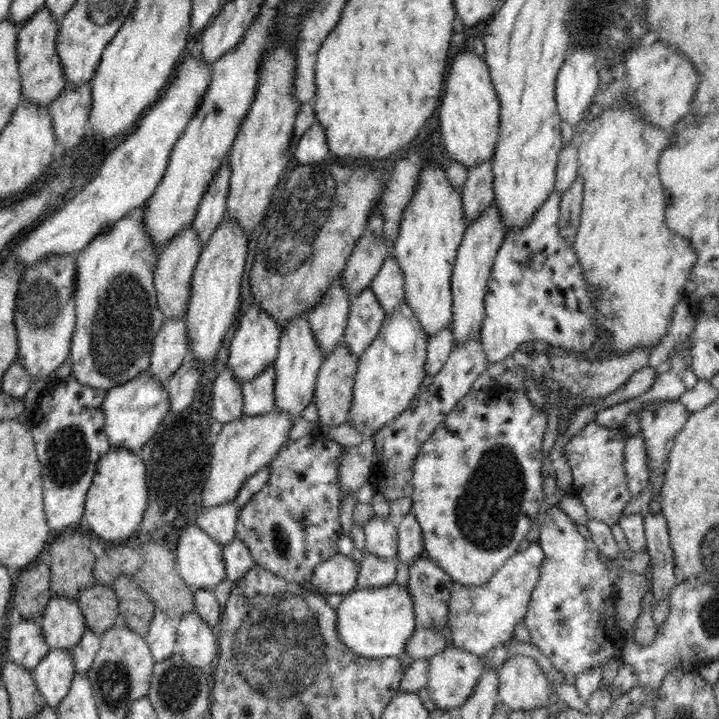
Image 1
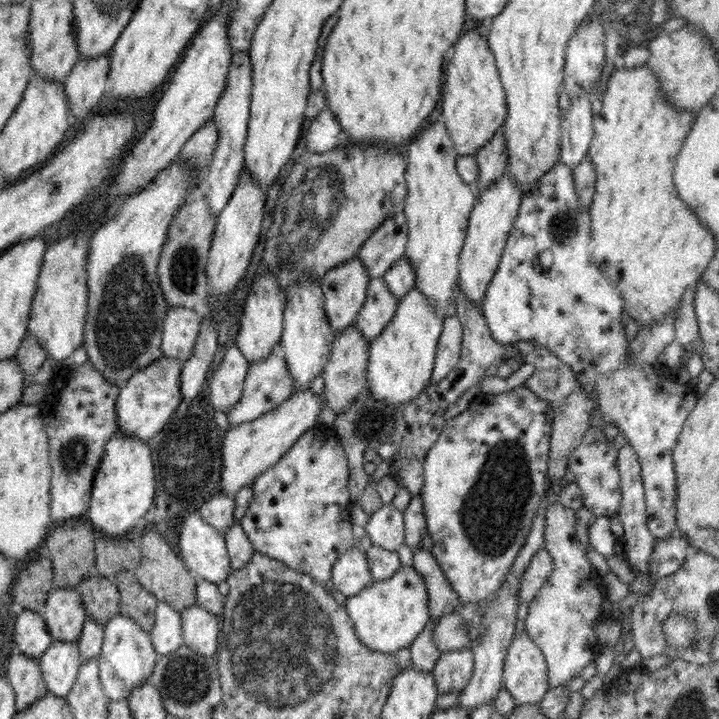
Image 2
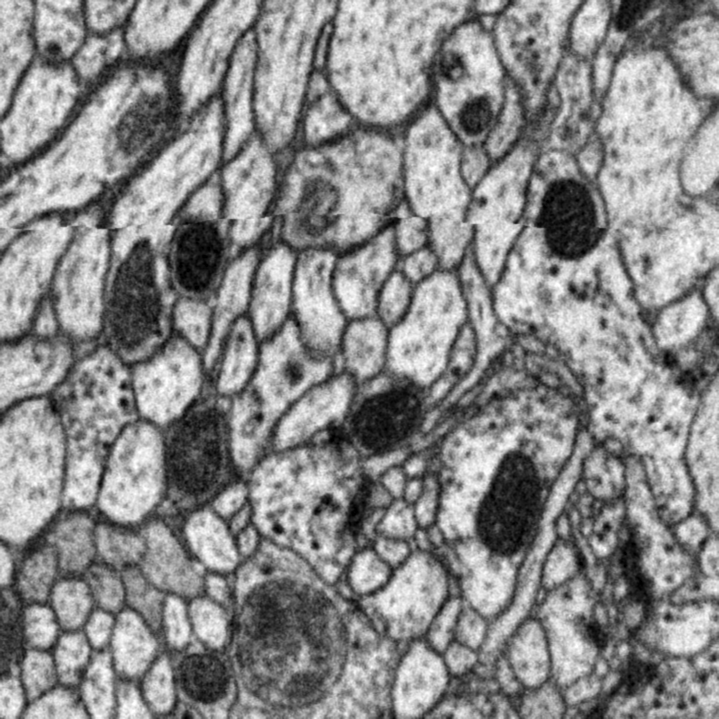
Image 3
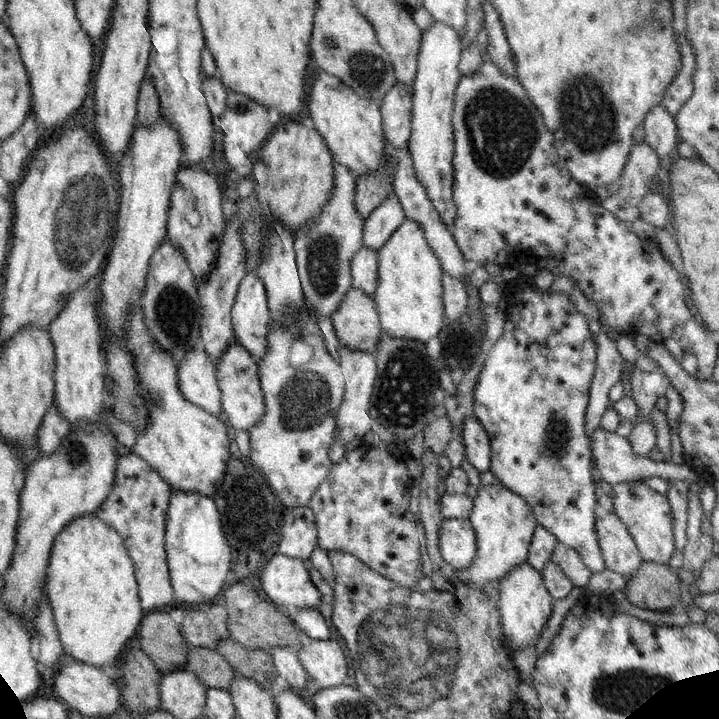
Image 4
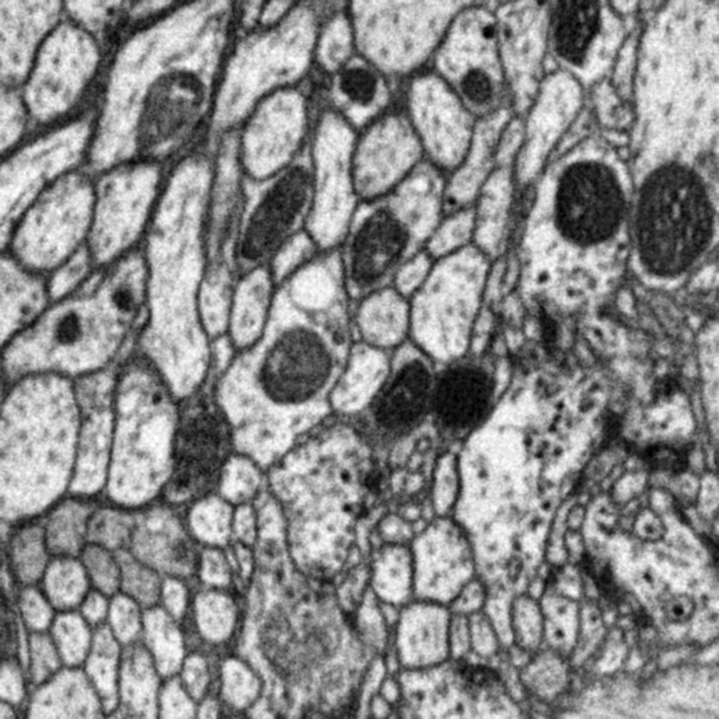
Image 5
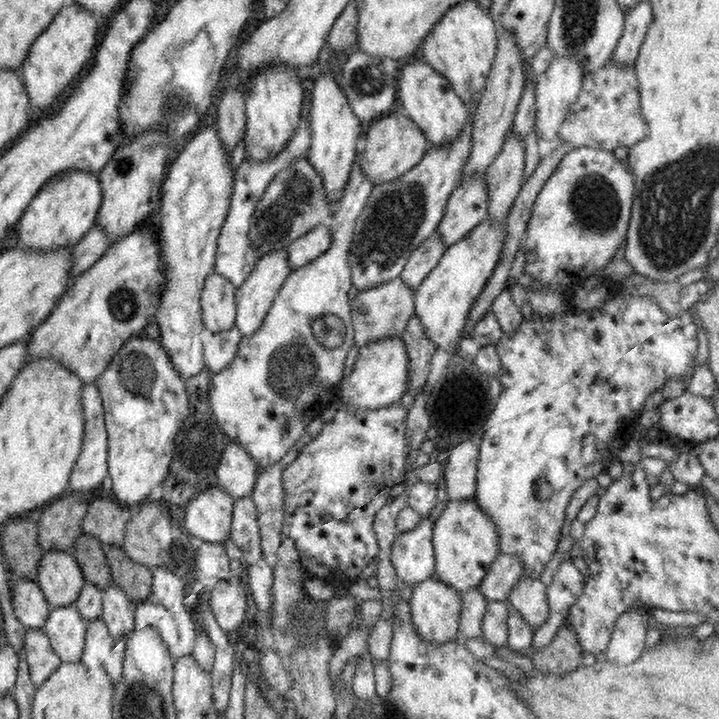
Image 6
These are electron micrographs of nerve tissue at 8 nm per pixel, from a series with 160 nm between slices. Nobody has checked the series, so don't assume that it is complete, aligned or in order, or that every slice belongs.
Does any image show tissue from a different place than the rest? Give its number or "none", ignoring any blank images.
none

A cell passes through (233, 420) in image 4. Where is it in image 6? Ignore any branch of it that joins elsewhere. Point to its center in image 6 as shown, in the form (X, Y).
(254, 298)

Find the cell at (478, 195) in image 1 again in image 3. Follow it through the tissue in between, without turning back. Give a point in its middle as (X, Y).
(505, 136)

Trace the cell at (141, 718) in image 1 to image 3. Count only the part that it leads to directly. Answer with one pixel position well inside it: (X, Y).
(159, 687)

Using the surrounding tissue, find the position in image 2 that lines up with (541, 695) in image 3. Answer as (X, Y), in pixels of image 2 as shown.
(535, 695)

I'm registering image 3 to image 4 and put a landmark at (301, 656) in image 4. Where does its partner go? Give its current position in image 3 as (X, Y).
(195, 602)

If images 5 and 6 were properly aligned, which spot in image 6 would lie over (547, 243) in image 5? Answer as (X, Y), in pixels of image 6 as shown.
(540, 247)

